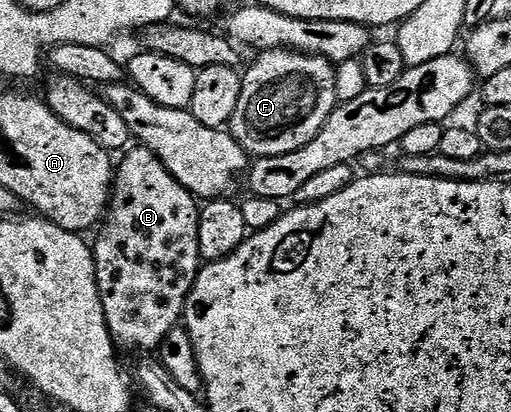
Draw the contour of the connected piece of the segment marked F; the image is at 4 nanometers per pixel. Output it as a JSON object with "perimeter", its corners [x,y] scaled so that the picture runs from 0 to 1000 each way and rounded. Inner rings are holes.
{"perimeter":[[[534,117],[509,136],[474,175],[474,228],[466,238],[466,267],[458,267],[450,318],[460,340],[485,369],[487,381],[550,379],[599,354],[630,316],[638,286],[656,267],[656,163],[638,141],[603,136],[597,126],[573,126],[568,117]]]}

